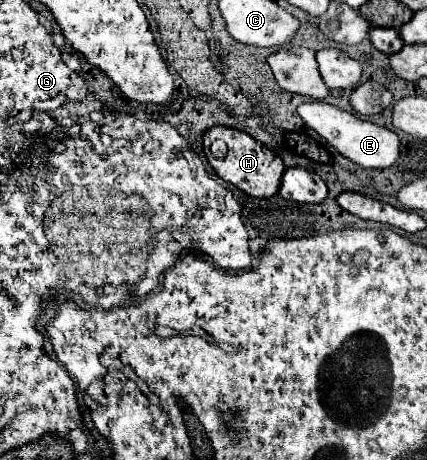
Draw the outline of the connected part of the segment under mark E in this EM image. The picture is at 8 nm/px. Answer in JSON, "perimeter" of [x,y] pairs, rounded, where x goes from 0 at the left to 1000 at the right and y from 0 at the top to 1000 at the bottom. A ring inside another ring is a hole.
{"perimeter":[[[724,220],[696,233],[696,246],[714,263],[719,276],[742,285],[775,320],[785,320],[799,337],[836,354],[841,363],[864,367],[902,367],[916,363],[939,333],[939,302],[925,285],[892,276],[864,259],[841,259],[817,241],[803,241],[794,233],[780,233],[761,220]]]}

